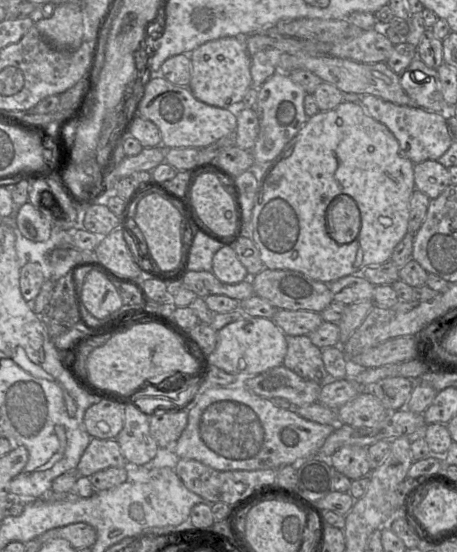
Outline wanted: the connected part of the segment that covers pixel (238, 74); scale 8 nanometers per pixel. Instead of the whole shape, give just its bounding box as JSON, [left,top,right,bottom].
[189,37,252,110]

